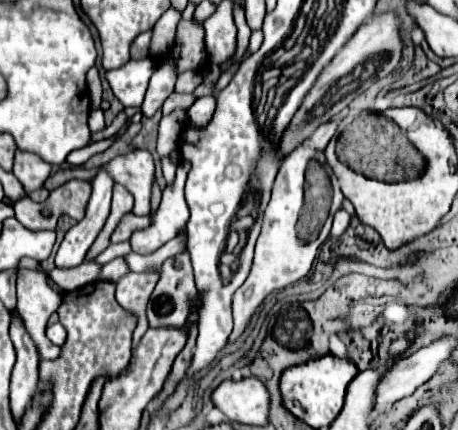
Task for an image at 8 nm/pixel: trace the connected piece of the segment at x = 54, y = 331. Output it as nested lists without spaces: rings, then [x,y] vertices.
[[[54,323],[46,329],[46,335],[48,339],[54,343],[54,345],[62,345],[66,341],[66,329],[60,325],[60,323]]]

